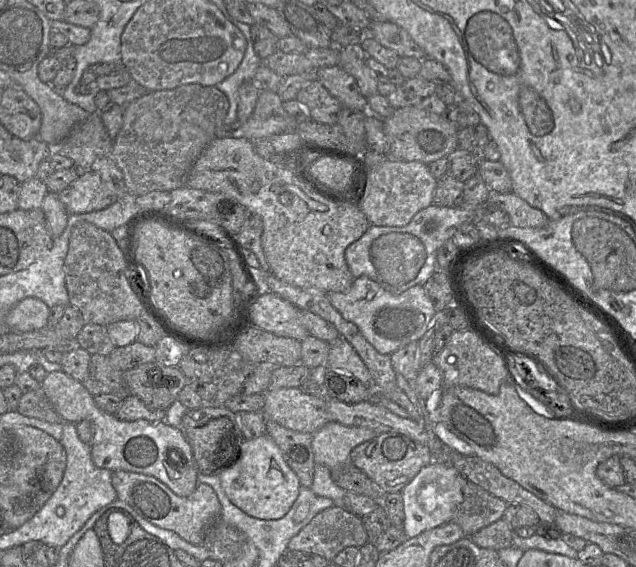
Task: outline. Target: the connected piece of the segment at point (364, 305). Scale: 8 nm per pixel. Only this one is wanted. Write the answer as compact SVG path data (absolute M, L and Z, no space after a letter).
M366 276L354 278L347 292L326 293L332 306L342 317L355 324L365 339L383 355L391 355L410 342L418 342L435 315L434 305L424 286L417 284L394 295Z

